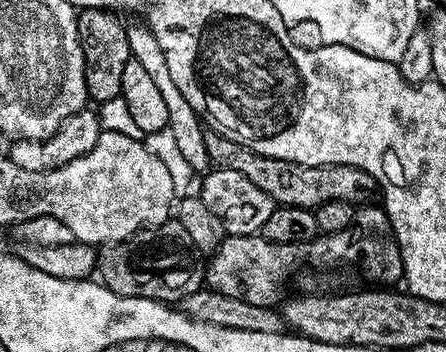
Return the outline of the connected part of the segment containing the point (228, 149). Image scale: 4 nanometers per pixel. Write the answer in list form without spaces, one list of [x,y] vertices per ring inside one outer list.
[[[211,130],[205,132],[205,145],[210,161],[216,167],[235,170],[235,174],[243,174],[243,178],[247,178],[247,182],[251,182],[263,195],[269,197],[274,205],[314,210],[323,203],[342,200],[354,206],[361,206],[367,203],[373,195],[378,195],[377,179],[360,168],[352,168],[349,165],[312,168],[295,162],[276,160],[270,156],[261,156],[258,152],[252,152],[224,134],[213,132]]]

